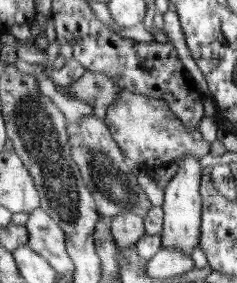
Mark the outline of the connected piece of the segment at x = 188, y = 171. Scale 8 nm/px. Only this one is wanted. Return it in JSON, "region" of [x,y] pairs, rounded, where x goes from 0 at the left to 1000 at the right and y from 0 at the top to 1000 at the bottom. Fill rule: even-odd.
{"region":[[[768,555],[755,562],[751,604],[700,650],[688,721],[684,873],[759,883],[802,908],[819,876],[840,862],[844,739],[857,739],[857,696],[844,696],[844,625],[857,611],[835,555]]]}

